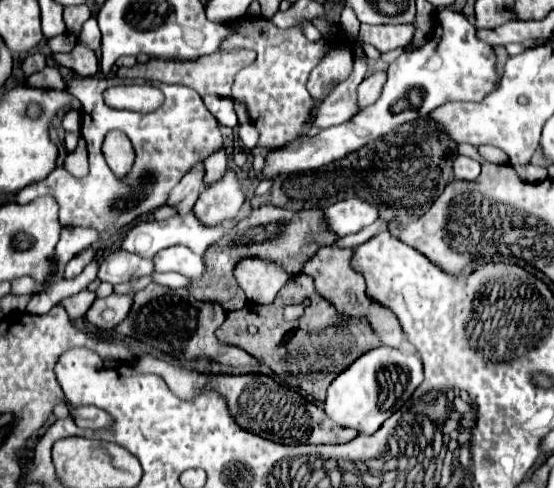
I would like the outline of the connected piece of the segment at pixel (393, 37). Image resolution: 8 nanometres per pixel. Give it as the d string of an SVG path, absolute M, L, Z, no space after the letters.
M361 24L361 32L355 40L357 48L363 48L365 44L375 46L379 52L389 52L395 48L405 48L413 42L415 26L413 24L383 24L383 26L369 26Z

